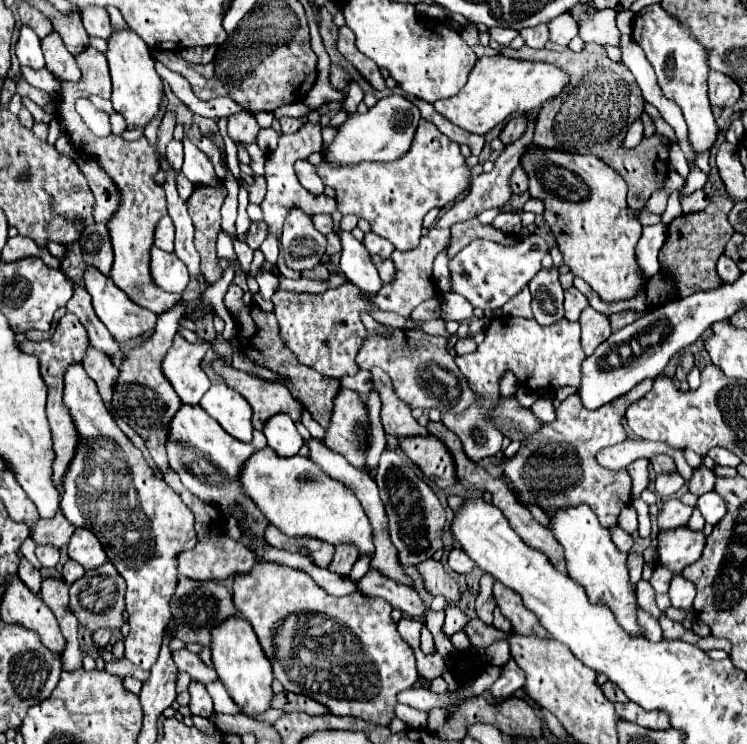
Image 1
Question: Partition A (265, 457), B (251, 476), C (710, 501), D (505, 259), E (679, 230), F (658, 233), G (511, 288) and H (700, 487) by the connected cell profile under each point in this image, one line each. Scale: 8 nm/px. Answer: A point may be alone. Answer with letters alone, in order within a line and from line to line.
A B
C
D G
E
F
H

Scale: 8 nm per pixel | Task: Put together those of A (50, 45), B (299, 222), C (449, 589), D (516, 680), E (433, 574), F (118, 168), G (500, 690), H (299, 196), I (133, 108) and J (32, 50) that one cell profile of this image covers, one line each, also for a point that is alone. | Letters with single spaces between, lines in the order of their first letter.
A
B
C E
D G
F
H
I
J

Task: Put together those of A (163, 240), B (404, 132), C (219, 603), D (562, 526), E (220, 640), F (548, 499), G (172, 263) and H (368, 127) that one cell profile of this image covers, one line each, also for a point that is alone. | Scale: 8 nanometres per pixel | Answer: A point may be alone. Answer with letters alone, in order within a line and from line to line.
A
B H
C
D
E
F
G

